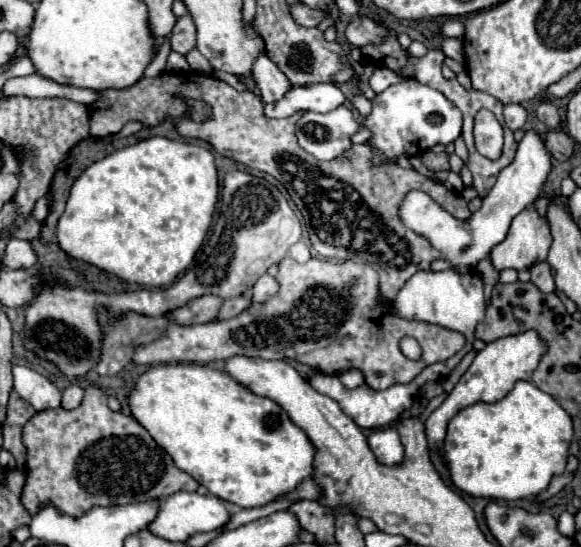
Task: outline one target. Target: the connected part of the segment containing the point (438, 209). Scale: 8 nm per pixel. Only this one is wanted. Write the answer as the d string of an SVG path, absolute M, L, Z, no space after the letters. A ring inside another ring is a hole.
M530 130L518 142L514 162L500 172L494 188L488 192L486 198L482 198L482 208L474 212L470 218L458 220L450 212L446 212L436 200L432 200L426 192L412 190L400 202L398 210L400 220L406 228L424 236L442 254L442 258L450 262L452 270L456 270L458 274L470 274L478 266L478 262L484 260L490 254L490 250L506 238L512 218L538 198L548 174L550 174L548 150L544 148L538 134Z

